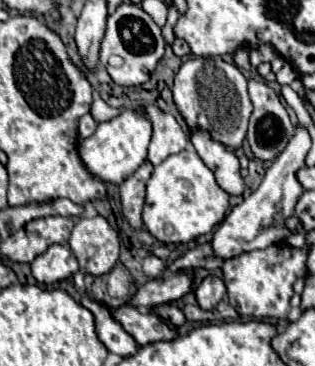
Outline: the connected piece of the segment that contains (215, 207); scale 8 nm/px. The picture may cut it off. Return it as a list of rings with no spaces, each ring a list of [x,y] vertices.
[[[193,147],[167,157],[159,163],[145,189],[143,225],[161,243],[187,243],[199,235],[211,233],[229,209],[229,195],[217,185],[213,171],[201,161]]]

